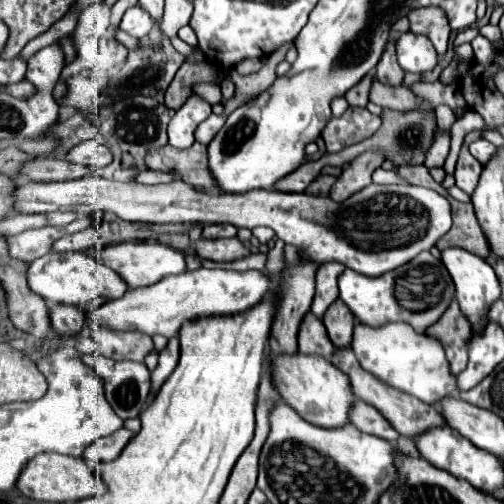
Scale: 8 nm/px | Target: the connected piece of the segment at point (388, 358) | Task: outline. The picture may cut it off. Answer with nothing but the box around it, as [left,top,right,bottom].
[352,322,458,404]

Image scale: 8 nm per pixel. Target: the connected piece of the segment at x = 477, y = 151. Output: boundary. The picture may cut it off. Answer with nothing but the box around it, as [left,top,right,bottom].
[470,140,496,164]

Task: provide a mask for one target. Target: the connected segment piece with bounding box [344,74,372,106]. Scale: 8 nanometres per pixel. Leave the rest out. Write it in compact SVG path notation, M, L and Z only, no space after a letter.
M366 74L358 86L354 86L352 90L346 92L346 100L350 106L366 106L368 104L368 94L370 94L370 84L372 84L372 76Z

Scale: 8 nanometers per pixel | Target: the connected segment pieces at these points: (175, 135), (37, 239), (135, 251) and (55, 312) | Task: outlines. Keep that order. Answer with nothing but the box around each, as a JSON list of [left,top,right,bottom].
[[168,94,212,148],[8,226,64,262],[100,242,186,288],[50,304,84,336]]

